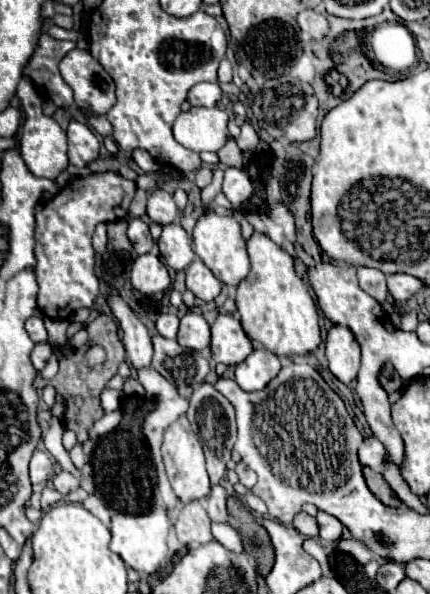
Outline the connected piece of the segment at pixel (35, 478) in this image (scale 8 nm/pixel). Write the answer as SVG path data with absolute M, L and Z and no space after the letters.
M35 450L33 458L31 458L31 466L29 466L29 474L31 474L31 482L33 484L43 484L51 478L55 470L55 462L51 460L51 456L43 450Z

